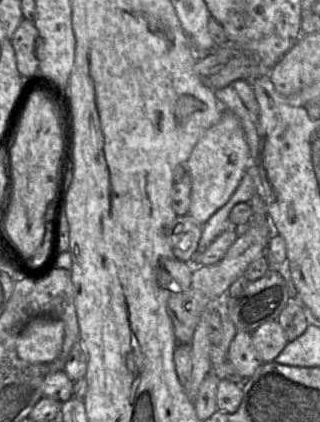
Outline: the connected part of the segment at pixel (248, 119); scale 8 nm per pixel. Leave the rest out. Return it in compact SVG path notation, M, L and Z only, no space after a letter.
M238 79L231 85L214 90L214 95L224 110L232 112L239 120L251 152L252 161L257 157L259 147L257 130L259 104L251 85L244 79Z

